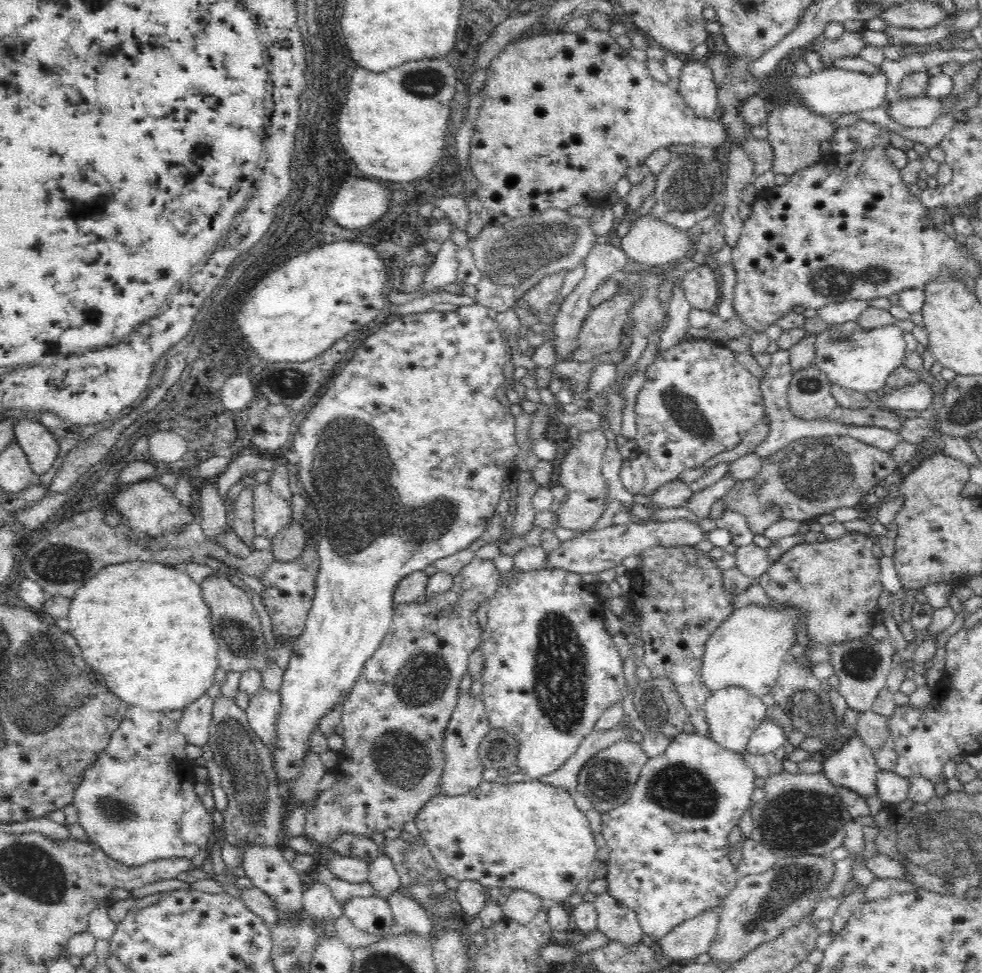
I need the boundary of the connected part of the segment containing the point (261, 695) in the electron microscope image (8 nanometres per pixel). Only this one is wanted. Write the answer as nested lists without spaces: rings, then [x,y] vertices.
[[[264,687],[249,700],[248,708],[245,710],[250,727],[268,748],[276,738],[280,705],[281,695]]]

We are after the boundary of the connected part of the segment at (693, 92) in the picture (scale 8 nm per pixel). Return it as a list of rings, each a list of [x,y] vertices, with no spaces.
[[[692,58],[689,63],[684,64],[678,89],[696,117],[711,119],[718,113],[717,86],[712,71],[704,60]]]

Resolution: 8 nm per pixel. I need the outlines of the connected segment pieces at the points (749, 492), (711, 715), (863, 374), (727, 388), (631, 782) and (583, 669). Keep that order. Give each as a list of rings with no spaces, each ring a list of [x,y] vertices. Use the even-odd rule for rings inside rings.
[[[813,436],[799,438],[787,444],[782,450],[775,452],[763,462],[760,472],[750,480],[737,481],[737,483],[723,496],[725,510],[735,510],[742,513],[750,530],[755,534],[763,534],[764,529],[778,522],[780,518],[810,520],[820,515],[833,514],[837,508],[848,506],[863,507],[864,495],[872,492],[875,485],[883,481],[894,470],[899,469],[892,453],[876,446],[870,446],[852,436]],[[770,504],[781,508],[780,515],[770,509]]]
[[[731,686],[713,692],[704,706],[711,739],[726,750],[742,754],[752,732],[767,718],[766,708],[760,697],[742,687]]]
[[[857,321],[844,324],[831,324],[815,338],[815,357],[813,365],[825,374],[834,386],[855,392],[882,393],[888,375],[898,368],[903,361],[906,350],[904,333],[897,325],[866,330]]]
[[[704,338],[678,342],[668,350],[658,351],[645,377],[634,408],[638,448],[632,458],[623,461],[620,469],[621,483],[632,495],[643,494],[650,498],[660,486],[678,479],[683,470],[702,467],[715,454],[732,450],[765,417],[761,379],[742,366],[735,353],[722,344]]]
[[[620,740],[612,746],[602,749],[596,756],[588,760],[579,772],[576,790],[586,796],[590,800],[591,806],[600,814],[604,814],[620,804],[624,804],[630,798],[642,767],[648,759],[642,745],[632,742],[632,740]]]
[[[540,568],[531,571],[521,571],[515,575],[512,580],[505,581],[498,588],[496,595],[489,600],[488,623],[486,630],[483,631],[482,643],[479,650],[482,651],[484,658],[484,668],[481,672],[482,699],[485,704],[491,729],[504,730],[506,733],[516,737],[518,741],[517,768],[519,772],[524,773],[528,780],[537,780],[541,776],[554,772],[572,756],[573,752],[582,743],[582,740],[594,732],[596,722],[602,717],[602,713],[612,706],[612,704],[622,703],[626,696],[626,679],[624,679],[624,662],[619,656],[618,650],[613,642],[613,638],[606,632],[605,606],[597,592],[595,583],[586,584],[582,576],[575,572],[568,572],[560,569]]]

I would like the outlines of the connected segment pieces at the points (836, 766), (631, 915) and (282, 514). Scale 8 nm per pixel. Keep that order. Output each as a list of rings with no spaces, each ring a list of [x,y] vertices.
[[[854,734],[843,740],[840,750],[823,761],[823,771],[836,787],[846,787],[862,797],[876,796],[876,773],[879,770],[873,750]]]
[[[606,892],[595,896],[594,907],[598,911],[597,929],[626,945],[641,942],[641,929],[637,913],[622,905],[612,894]]]
[[[267,484],[255,487],[253,521],[255,534],[270,541],[292,520],[291,501],[285,501]]]

